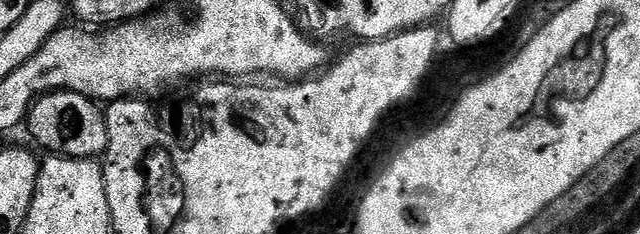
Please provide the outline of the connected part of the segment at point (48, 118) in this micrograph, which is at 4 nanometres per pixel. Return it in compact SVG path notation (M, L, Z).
M53 90L48 94L41 94L33 101L27 112L27 125L33 140L42 144L49 154L72 156L80 154L85 158L97 158L104 153L107 142L107 126L102 105L98 101L79 94Z

